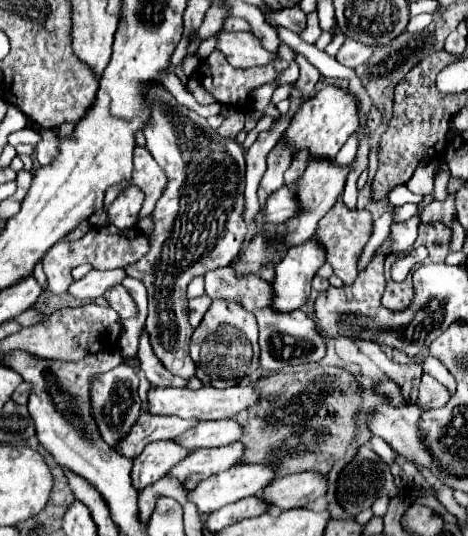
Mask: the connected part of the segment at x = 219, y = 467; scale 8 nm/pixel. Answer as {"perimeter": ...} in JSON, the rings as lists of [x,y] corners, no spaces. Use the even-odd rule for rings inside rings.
{"perimeter":[[[231,443],[225,447],[215,447],[215,449],[199,449],[189,453],[183,461],[179,461],[169,473],[171,477],[179,479],[185,489],[191,491],[199,481],[225,471],[227,467],[233,467],[239,463],[243,455],[243,443]]]}

